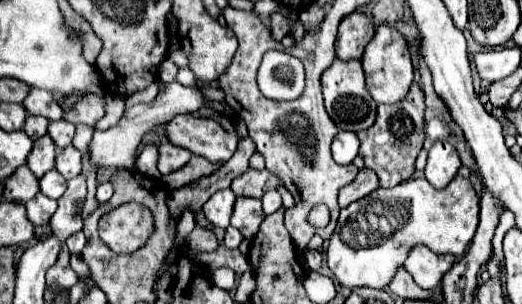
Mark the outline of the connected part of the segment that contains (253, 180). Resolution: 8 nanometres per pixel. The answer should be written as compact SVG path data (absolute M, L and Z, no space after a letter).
M248 169L244 175L236 177L232 181L232 191L234 195L242 195L242 197L256 197L256 199L262 199L262 195L270 189L276 189L280 185L280 179L276 175L272 175L270 171L262 169L262 171L256 171L256 169Z

